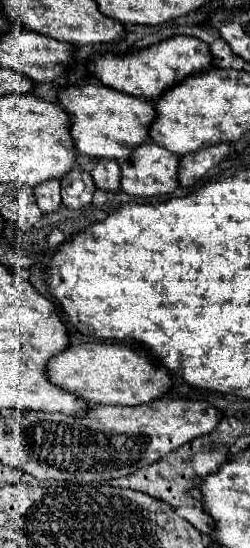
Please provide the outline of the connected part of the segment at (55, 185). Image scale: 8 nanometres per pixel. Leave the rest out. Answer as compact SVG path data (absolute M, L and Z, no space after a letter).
M44 181L38 185L38 189L34 189L38 207L48 213L48 211L56 211L60 205L60 181Z

